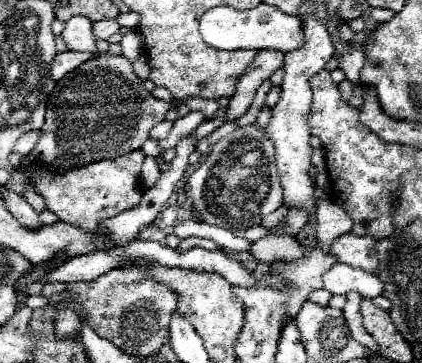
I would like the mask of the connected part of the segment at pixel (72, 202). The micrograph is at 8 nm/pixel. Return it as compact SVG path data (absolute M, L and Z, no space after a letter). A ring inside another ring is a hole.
M134 150L124 156L92 162L66 172L54 172L46 166L38 166L38 162L30 156L24 156L20 158L20 164L16 168L24 170L32 178L34 190L44 198L46 208L54 212L60 220L76 224L84 230L100 232L104 220L138 206L138 174L144 158L146 154L142 150Z

